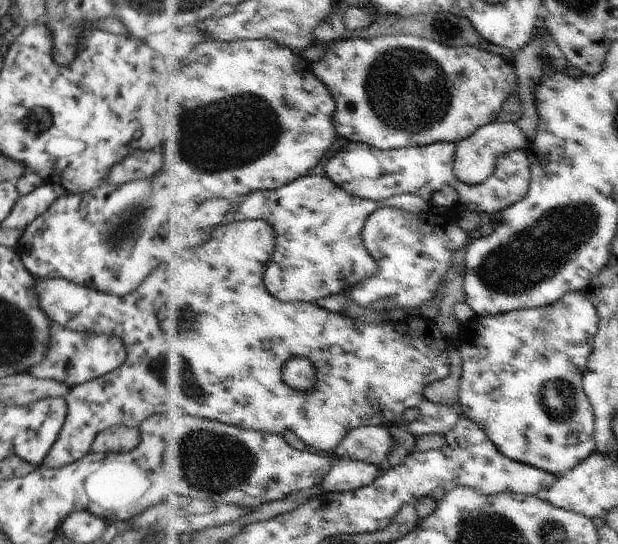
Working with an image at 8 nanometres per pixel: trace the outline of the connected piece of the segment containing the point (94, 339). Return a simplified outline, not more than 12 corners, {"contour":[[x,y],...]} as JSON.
{"contour":[[54,323],[30,375],[67,389],[117,372],[121,339]]}

